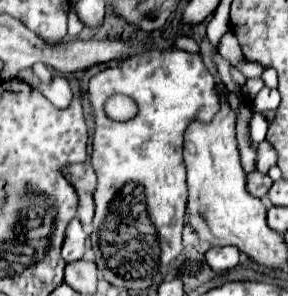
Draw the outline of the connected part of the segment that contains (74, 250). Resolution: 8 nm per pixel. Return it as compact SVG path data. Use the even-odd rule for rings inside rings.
M77 218L71 220L71 224L67 226L67 236L65 236L63 248L61 248L63 260L65 262L81 260L85 254L85 240L87 240L87 234L85 234L81 222Z

